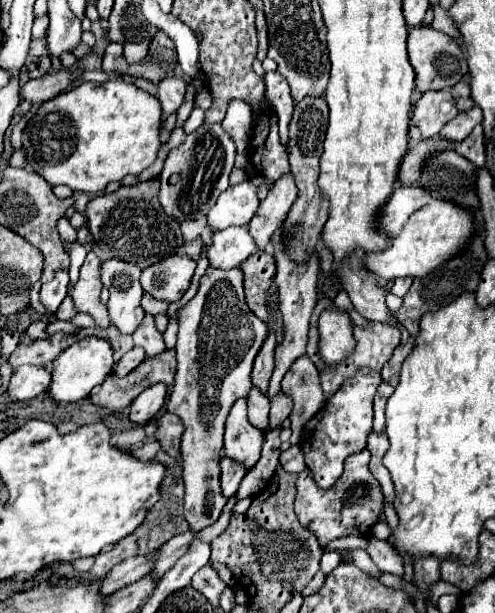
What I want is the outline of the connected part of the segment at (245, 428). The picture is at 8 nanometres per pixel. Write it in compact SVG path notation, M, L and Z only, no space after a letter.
M237 400L225 424L225 456L251 470L261 458L263 434L247 420L247 402Z

